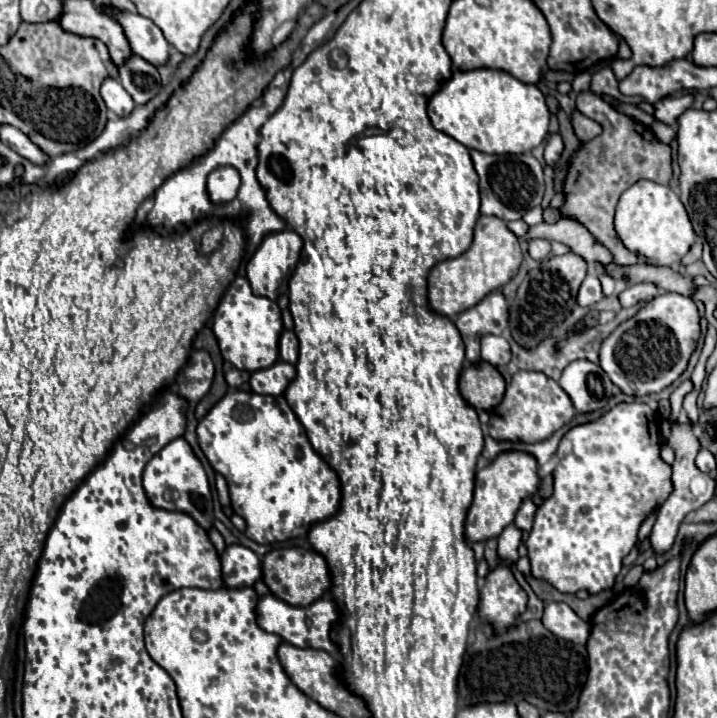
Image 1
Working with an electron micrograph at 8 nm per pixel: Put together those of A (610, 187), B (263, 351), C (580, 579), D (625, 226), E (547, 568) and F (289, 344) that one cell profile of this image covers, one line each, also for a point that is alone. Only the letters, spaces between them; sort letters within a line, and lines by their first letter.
A
B
C E
D
F

